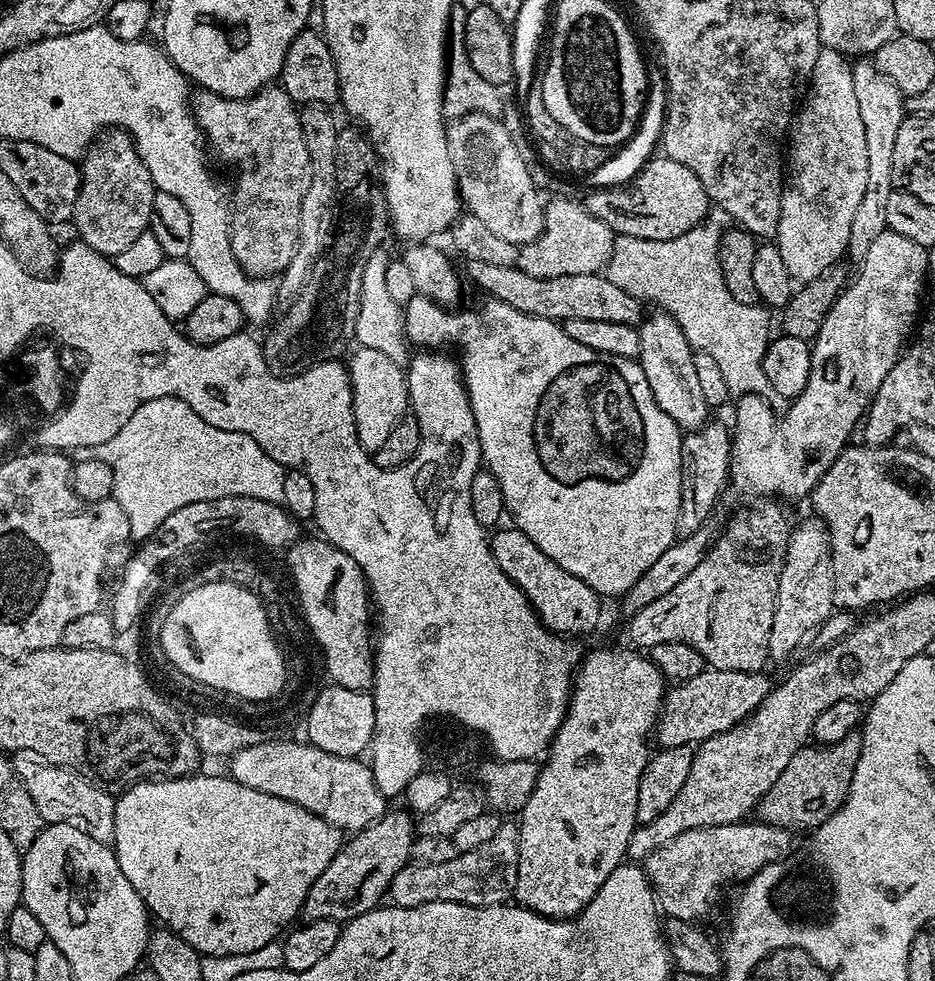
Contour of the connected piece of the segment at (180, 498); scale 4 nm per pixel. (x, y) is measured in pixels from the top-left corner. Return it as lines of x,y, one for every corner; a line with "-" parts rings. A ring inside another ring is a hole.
177,396
154,398
134,414
106,442
79,449
81,460
101,460
114,470
112,496
130,521
133,541
143,542
182,506
214,498
262,498
282,505
282,478
286,471
254,438
234,430
210,426

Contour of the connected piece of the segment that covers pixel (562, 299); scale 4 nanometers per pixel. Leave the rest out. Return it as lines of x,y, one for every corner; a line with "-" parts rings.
471,262
467,265
472,280
491,299
501,300
514,310
522,310
531,316
563,322
574,318
591,318
594,322
622,322
635,325
641,319
637,301
626,290
614,286
607,275
576,274
554,280
537,280
521,271
518,266
494,266
490,262

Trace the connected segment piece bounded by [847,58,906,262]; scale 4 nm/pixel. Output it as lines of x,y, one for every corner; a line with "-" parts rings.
860,58
852,64
854,78
854,95
858,97
858,111
862,113
862,126
866,130
866,194
862,194
862,202
858,202
858,211
854,213
854,222
850,222
850,242
847,255
853,256
856,262
863,261
866,250
870,250
870,242
878,238
887,229
886,205
892,187
894,174
894,142
898,139
898,126
902,126
906,115
904,110
904,93
898,90
896,83
882,72
880,67
871,59

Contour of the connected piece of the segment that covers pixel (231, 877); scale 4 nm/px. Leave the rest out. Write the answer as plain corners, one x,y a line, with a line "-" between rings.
187,774
175,778
138,780
135,784
127,785
121,791
124,792
121,796
115,797
116,813
114,814
112,844
116,853
116,861
122,874
126,874
130,886
134,886
134,890
143,898
144,907
148,909
149,913
155,919
157,916
161,925
177,932
195,952
200,953
201,957
250,954
250,950
258,950
261,946
273,943
289,927
287,924
295,916
301,915
304,899
310,886
314,886
318,874
322,874
322,870
326,870
326,866
330,866
330,862
342,847
342,833
340,829
332,824
327,824
325,820
310,814
304,808
295,806
272,806
276,808
268,808
268,804
270,805
269,796
258,790
250,790
250,786
242,786
227,775
224,775
225,777
198,775

